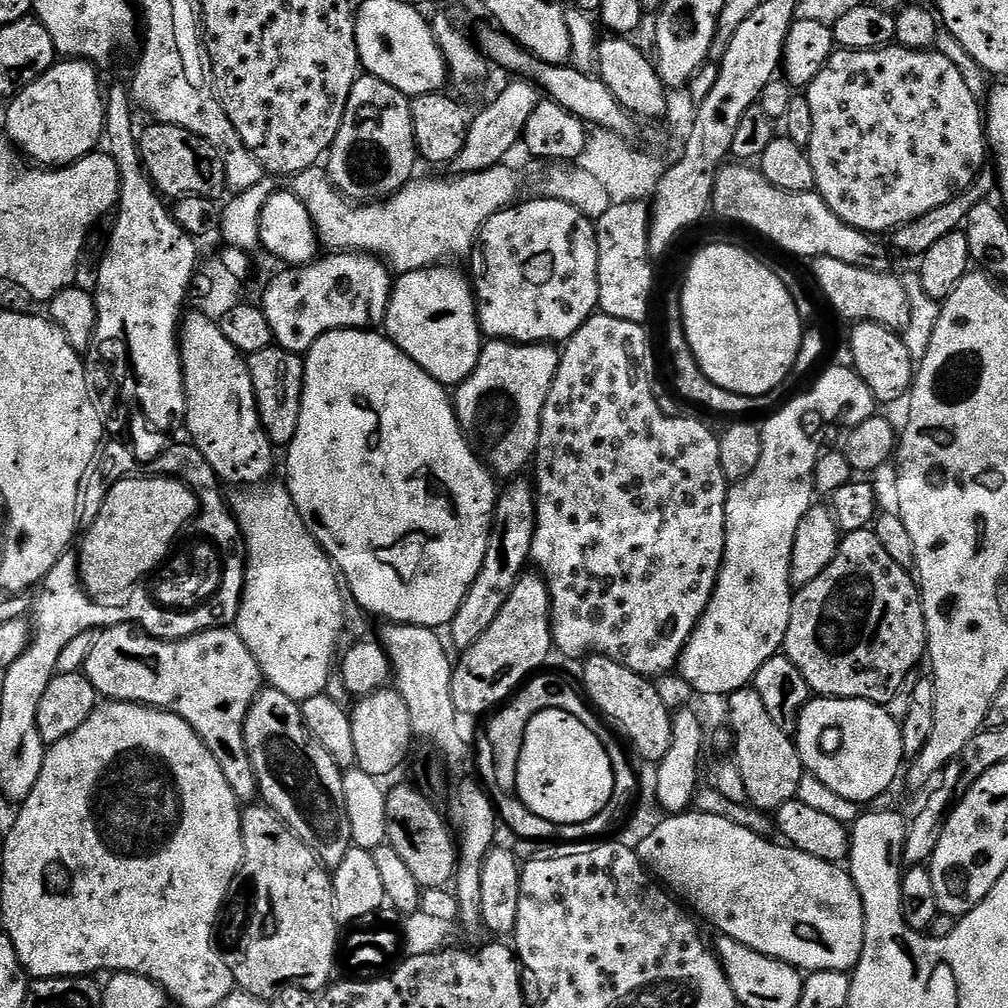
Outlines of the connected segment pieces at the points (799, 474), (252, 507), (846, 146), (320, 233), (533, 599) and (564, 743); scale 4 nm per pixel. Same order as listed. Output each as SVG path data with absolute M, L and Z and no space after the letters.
M828 368L812 384L809 392L787 401L779 410L773 411L768 421L763 421L762 458L754 474L745 480L737 480L729 487L726 498L726 542L724 557L710 602L680 655L678 673L696 692L704 696L727 698L739 688L753 683L769 658L783 649L786 630L790 626L790 610L794 585L790 574L790 558L794 554L794 534L798 534L798 522L814 506L814 466L821 449L816 448L816 435L827 424L840 420L848 412L849 425L866 422L878 408L872 391L862 382L855 368Z
M272 483L236 490L230 496L232 517L240 527L245 552L243 555L246 557L244 593L234 627L242 642L246 642L246 650L254 654L254 662L258 662L265 681L286 694L286 698L303 702L306 698L325 695L327 688L324 687L332 676L332 659L336 660L338 656L336 643L344 628L345 593L332 559L312 537L306 522L302 522L302 514L298 514L294 498L290 498L287 487L283 483Z
M889 46L887 48L867 48L866 50L854 50L853 48L845 48L843 50L833 51L832 56L822 66L822 70L814 78L814 82L810 82L806 89L806 95L810 102L810 114L814 118L814 134L810 134L810 142L806 149L810 158L810 166L814 166L814 182L816 183L815 191L819 192L821 198L826 202L826 206L830 206L830 210L834 210L834 214L838 214L838 218L842 218L842 222L846 222L850 226L854 226L858 230L869 234L885 234L891 233L893 230L900 228L906 222L914 222L914 218L922 218L922 214L928 213L929 210L935 210L937 206L942 206L946 202L950 202L950 198L954 198L962 190L966 190L966 186L970 186L970 182L974 182L977 172L985 167L986 160L984 155L989 155L990 149L986 143L986 120L982 115L981 101L970 92L966 86L965 79L962 78L962 73L942 54L935 50L910 50L909 48L901 48L899 46Z
M317 166L315 168L307 168L302 170L290 180L290 191L296 195L298 202L302 202L302 206L306 206L306 210L310 214L310 218L316 227L316 238L321 245L324 244L325 249L335 250L338 252L363 252L369 256L376 256L378 259L384 261L393 273L403 274L405 272L413 272L414 270L422 270L423 268L435 268L443 265L445 262L452 262L455 256L464 256L468 251L477 247L480 231L482 226L494 214L498 214L503 208L511 208L517 203L518 197L516 195L520 192L520 180L516 177L516 172L509 166L501 166L499 168L491 168L490 170L482 170L481 172L466 172L463 174L453 175L453 180L420 180L421 178L413 178L406 186L402 186L402 190L398 190L393 196L386 200L377 200L375 202L353 202L340 195L332 181L328 178L328 173L323 167Z
M525 574L514 586L506 606L494 618L490 630L474 642L474 646L467 648L455 661L452 669L452 697L457 713L464 716L480 716L491 713L497 706L503 705L531 677L539 673L540 668L548 660L548 655L553 655L552 642L552 599L544 577L539 574Z
M562 709L542 710L526 726L522 758L518 758L515 795L538 818L555 824L585 824L611 802L615 774L606 746L573 714Z

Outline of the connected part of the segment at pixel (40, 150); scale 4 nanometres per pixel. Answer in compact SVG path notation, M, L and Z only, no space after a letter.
M64 58L45 70L36 81L11 97L4 128L9 140L29 161L58 168L97 151L104 140L105 93L100 92L97 65L79 58Z

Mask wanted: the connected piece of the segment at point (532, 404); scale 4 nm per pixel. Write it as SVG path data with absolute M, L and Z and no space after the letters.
M489 339L487 343L480 349L480 357L478 358L478 366L472 371L471 376L467 376L454 392L454 407L456 417L460 423L460 429L464 432L464 437L468 439L468 443L476 450L476 455L488 465L489 469L497 477L516 478L521 475L520 472L524 467L533 463L536 455L536 447L538 446L538 434L540 433L540 423L542 422L542 410L546 406L546 398L550 394L550 386L554 382L554 374L558 374L558 366L560 365L560 352L555 349L552 344L514 344L511 340L494 340Z

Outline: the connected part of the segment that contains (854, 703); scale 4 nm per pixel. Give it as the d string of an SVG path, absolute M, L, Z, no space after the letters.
M809 699L800 715L794 739L805 769L816 776L818 782L826 782L834 794L842 794L842 798L850 798L850 802L861 806L868 806L874 798L893 787L891 784L900 772L900 763L906 760L902 750L900 721L890 718L885 705L869 700Z

